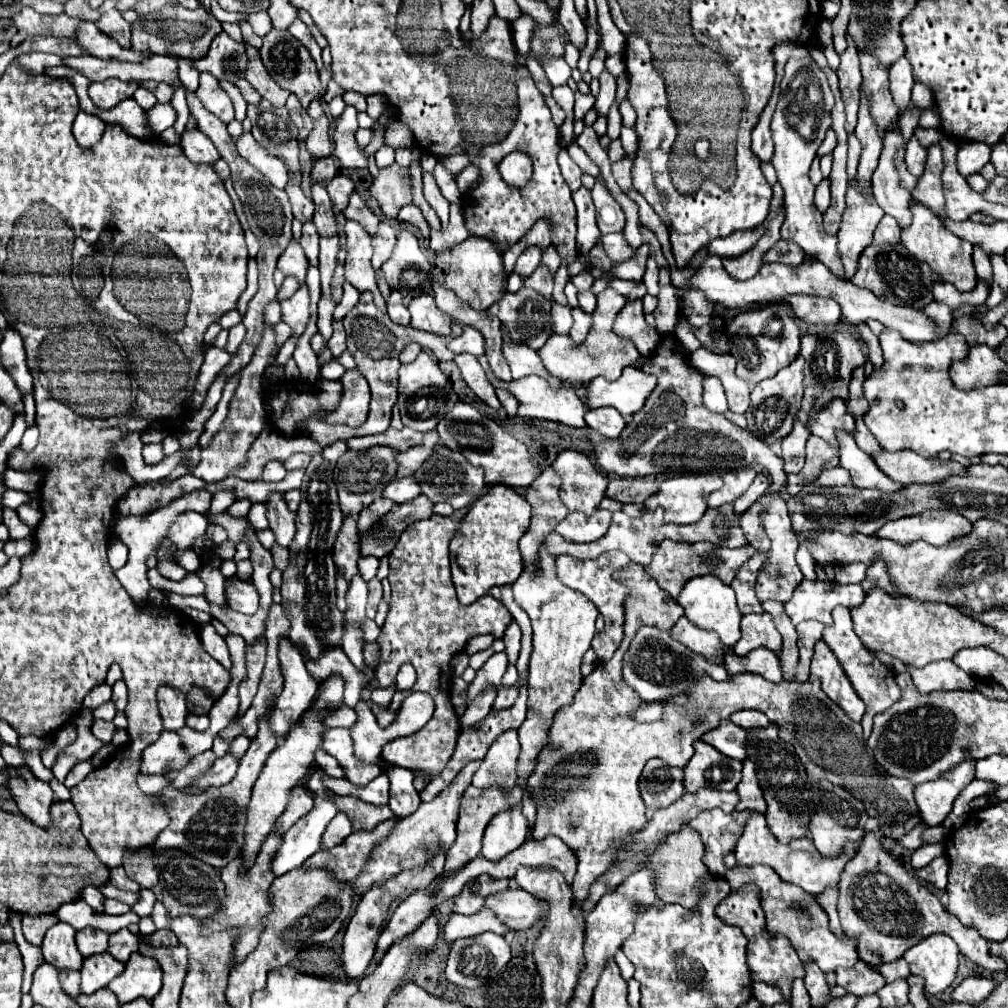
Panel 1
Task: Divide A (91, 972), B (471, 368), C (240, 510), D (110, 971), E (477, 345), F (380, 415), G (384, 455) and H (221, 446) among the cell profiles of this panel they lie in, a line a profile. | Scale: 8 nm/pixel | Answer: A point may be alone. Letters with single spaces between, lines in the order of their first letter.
A D
B
C
E
F
G
H

